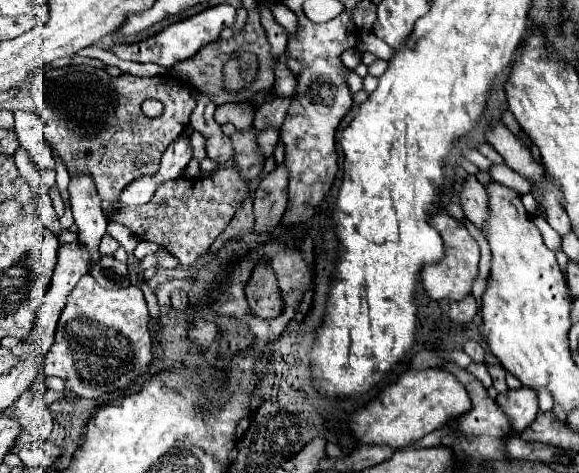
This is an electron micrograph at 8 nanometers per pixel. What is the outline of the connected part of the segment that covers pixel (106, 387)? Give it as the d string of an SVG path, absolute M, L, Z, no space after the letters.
M86 274L70 292L68 304L60 314L54 344L44 360L44 374L62 378L66 390L88 400L126 390L152 364L148 322L150 316L140 288L128 286L106 292L106 288Z

